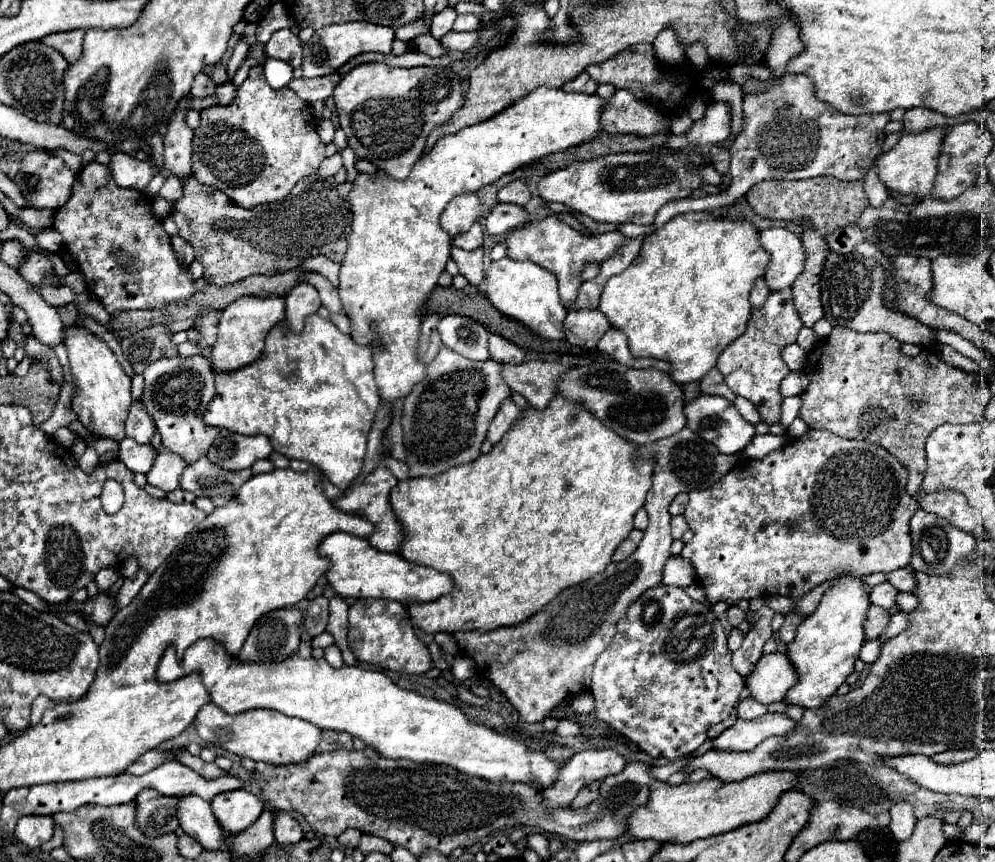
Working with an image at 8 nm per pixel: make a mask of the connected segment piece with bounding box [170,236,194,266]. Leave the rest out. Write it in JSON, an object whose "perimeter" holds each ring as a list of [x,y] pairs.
{"perimeter":[[[172,236],[170,240],[172,240],[172,248],[174,248],[178,260],[184,260],[184,264],[190,266],[192,260],[194,260],[194,250],[192,250],[192,246],[190,246],[188,242],[184,242],[180,236]]]}

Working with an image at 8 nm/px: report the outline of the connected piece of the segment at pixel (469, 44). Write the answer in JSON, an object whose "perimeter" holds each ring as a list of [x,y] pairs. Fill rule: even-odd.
{"perimeter":[[[472,30],[472,32],[448,32],[440,42],[444,48],[458,50],[458,52],[468,52],[478,44],[482,36],[482,30]]]}

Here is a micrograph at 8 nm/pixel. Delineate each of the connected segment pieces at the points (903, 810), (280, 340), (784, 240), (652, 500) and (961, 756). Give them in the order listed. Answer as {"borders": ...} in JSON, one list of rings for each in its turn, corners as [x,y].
{"borders":[[[[898,800],[890,806],[890,832],[894,834],[896,840],[906,840],[912,834],[912,824],[916,822],[912,804],[906,800]]],[[[316,314],[308,316],[302,332],[292,332],[286,320],[280,320],[266,336],[264,354],[234,372],[214,372],[216,396],[204,412],[204,424],[226,428],[244,436],[264,434],[270,438],[276,452],[306,460],[320,468],[324,476],[346,490],[360,474],[366,456],[366,438],[378,410],[378,388],[374,382],[374,346],[360,346],[348,334],[340,332],[330,320]]],[[[770,228],[760,232],[760,244],[772,254],[764,280],[770,292],[786,290],[802,274],[806,254],[800,238],[786,228]]],[[[688,426],[676,436],[642,446],[640,454],[656,456],[654,484],[644,504],[650,524],[644,530],[640,548],[628,556],[628,560],[622,560],[620,564],[610,562],[602,574],[566,588],[540,612],[520,624],[496,628],[492,632],[454,632],[454,638],[466,656],[472,660],[486,660],[486,678],[506,694],[522,722],[544,722],[564,698],[590,688],[592,666],[616,634],[616,622],[626,616],[630,604],[636,602],[644,590],[662,582],[662,568],[672,556],[670,502],[682,492],[712,488],[716,480],[738,462],[736,456],[720,454],[714,444],[704,442]]],[[[968,748],[968,750],[946,750],[946,752],[940,752],[940,754],[932,756],[932,760],[938,762],[938,764],[956,764],[956,762],[972,760],[976,756],[978,756],[978,750],[976,748]]]]}

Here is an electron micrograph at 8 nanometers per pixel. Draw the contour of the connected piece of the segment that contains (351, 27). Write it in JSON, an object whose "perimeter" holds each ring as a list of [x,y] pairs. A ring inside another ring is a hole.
{"perimeter":[[[348,22],[348,24],[328,24],[326,28],[320,28],[314,32],[314,36],[304,44],[304,62],[302,62],[302,76],[314,78],[314,76],[326,76],[338,70],[342,64],[346,64],[352,56],[358,56],[362,52],[382,52],[388,54],[392,50],[394,30],[388,26],[372,24],[372,22]]]}

